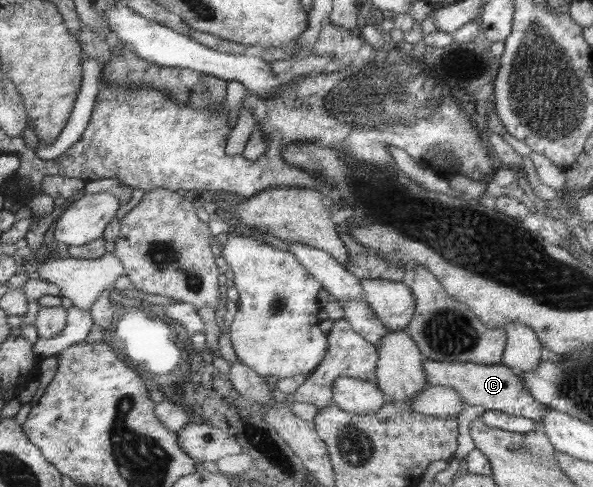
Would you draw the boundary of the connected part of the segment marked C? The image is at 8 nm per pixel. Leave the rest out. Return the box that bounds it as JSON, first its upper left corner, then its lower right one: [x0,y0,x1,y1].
[423,359,546,424]

